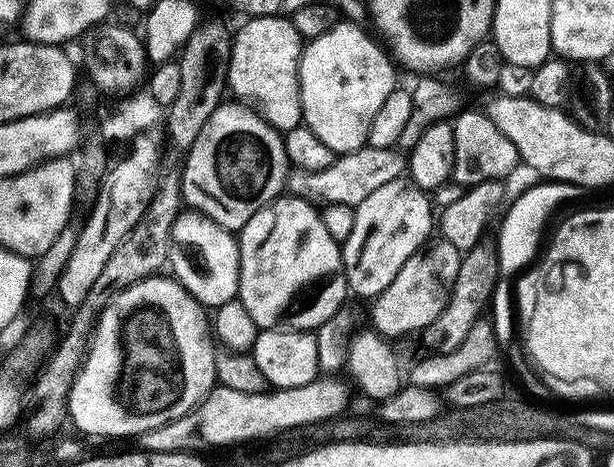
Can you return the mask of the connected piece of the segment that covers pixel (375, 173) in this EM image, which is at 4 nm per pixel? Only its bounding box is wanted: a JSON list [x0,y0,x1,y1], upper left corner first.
[287,145,405,208]

